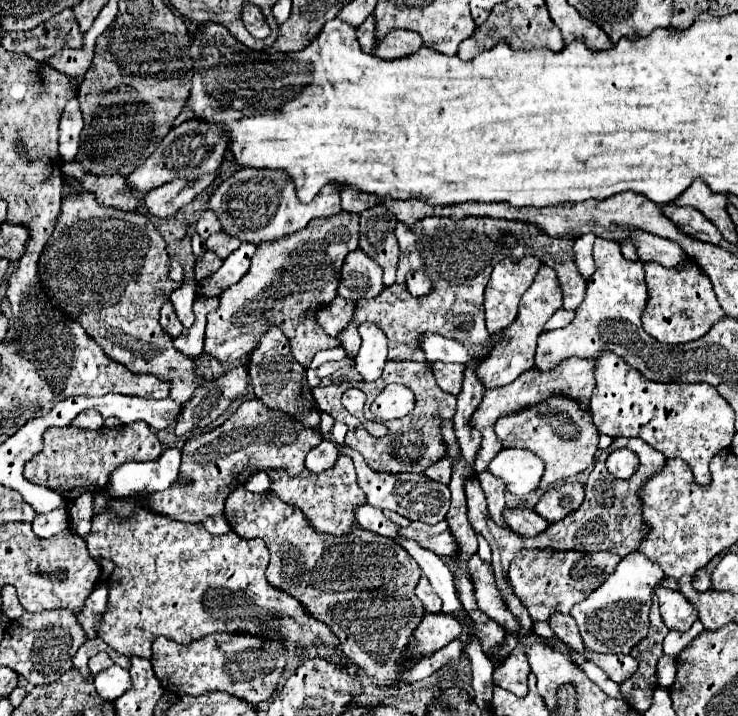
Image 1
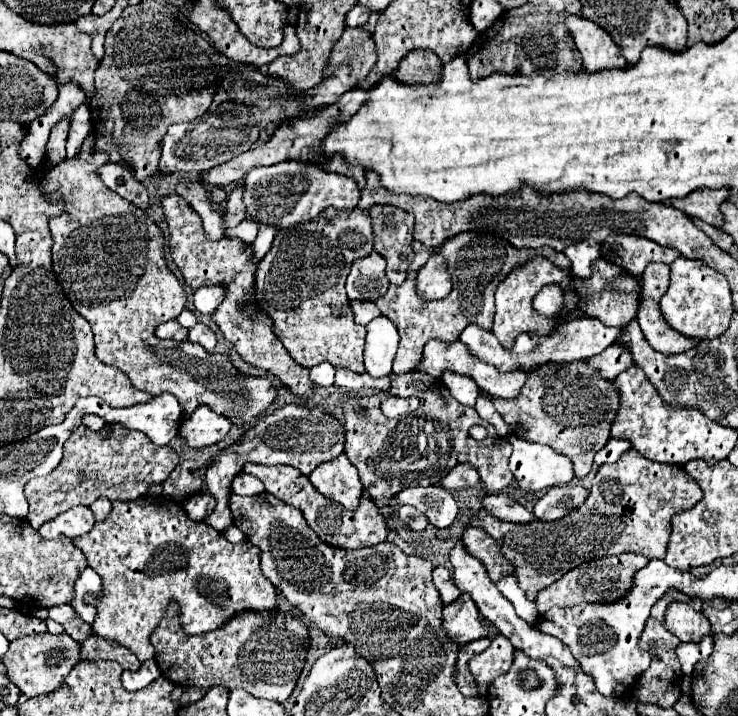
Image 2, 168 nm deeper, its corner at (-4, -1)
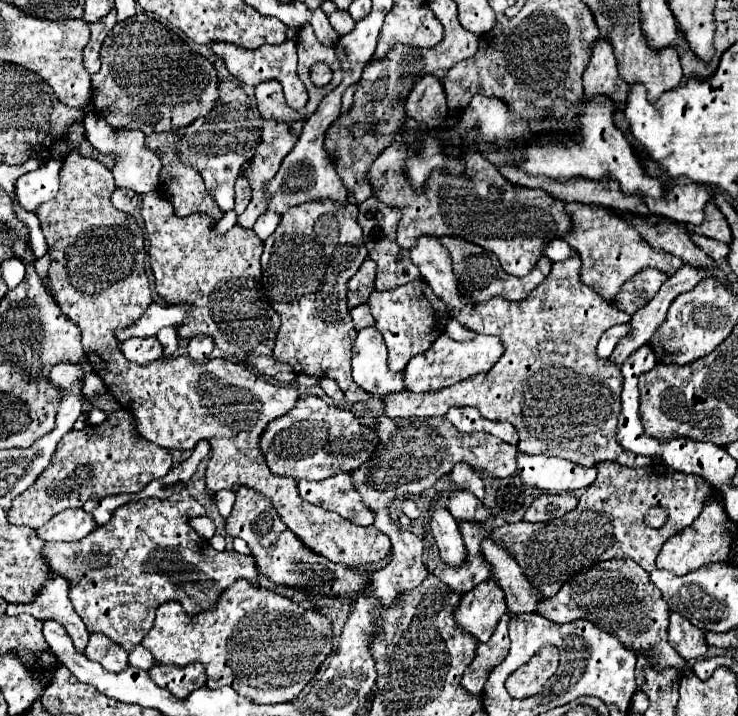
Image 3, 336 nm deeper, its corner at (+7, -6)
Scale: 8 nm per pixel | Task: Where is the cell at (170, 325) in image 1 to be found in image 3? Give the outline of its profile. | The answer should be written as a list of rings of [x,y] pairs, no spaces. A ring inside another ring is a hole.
[[[156,337],[152,339],[128,339],[120,343],[120,351],[138,365],[146,365],[150,361],[156,361],[160,357],[160,343],[156,343]]]

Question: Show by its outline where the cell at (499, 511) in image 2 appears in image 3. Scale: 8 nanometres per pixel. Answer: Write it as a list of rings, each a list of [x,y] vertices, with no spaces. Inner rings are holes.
[[[454,491],[448,497],[446,507],[454,519],[460,521],[486,521],[490,517],[490,511],[482,505],[482,501],[468,491]]]

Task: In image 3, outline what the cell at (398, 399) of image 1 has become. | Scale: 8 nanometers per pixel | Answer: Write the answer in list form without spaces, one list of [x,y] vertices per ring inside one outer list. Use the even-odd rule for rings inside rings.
[[[420,235],[416,245],[410,249],[412,263],[420,269],[424,281],[432,287],[436,297],[446,301],[448,313],[466,329],[480,335],[496,335],[502,339],[506,353],[502,359],[488,371],[488,375],[468,377],[462,383],[456,383],[444,391],[432,393],[400,393],[384,398],[386,415],[392,419],[409,417],[444,417],[450,407],[476,407],[490,421],[508,421],[516,427],[520,435],[518,449],[522,453],[544,453],[570,459],[582,467],[594,467],[604,461],[618,461],[626,467],[640,469],[650,465],[650,457],[636,455],[626,451],[616,441],[616,425],[620,415],[620,393],[624,377],[620,367],[614,361],[602,359],[596,353],[596,345],[602,333],[618,323],[628,323],[630,315],[612,307],[604,301],[592,287],[586,287],[580,281],[580,257],[572,255],[564,261],[552,265],[550,275],[524,299],[518,303],[506,301],[502,297],[488,299],[484,303],[470,305],[460,299],[458,283],[454,283],[452,257],[448,249],[434,235]]]

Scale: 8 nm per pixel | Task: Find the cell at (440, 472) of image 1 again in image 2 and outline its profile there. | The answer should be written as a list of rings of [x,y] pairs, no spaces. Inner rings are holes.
[[[457,464],[441,480],[441,486],[447,488],[447,490],[461,490],[463,486],[475,486],[479,482],[481,482],[479,474],[471,464]]]

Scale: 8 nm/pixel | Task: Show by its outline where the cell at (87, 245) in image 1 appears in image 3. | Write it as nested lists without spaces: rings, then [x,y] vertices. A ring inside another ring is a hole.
[[[72,151],[72,155],[68,155],[60,169],[60,191],[52,201],[40,205],[38,219],[46,235],[48,251],[52,251],[52,291],[56,291],[56,301],[60,309],[82,329],[82,345],[90,359],[90,365],[94,367],[94,373],[104,381],[106,389],[114,395],[120,407],[128,409],[134,415],[136,427],[140,429],[138,433],[160,447],[180,451],[194,449],[198,441],[206,439],[210,443],[206,487],[210,491],[220,491],[232,485],[248,485],[250,489],[266,495],[274,503],[276,511],[290,527],[290,531],[316,555],[348,567],[360,567],[386,559],[392,553],[392,543],[376,527],[354,525],[338,513],[324,511],[302,501],[294,479],[278,477],[268,469],[266,459],[260,451],[260,435],[270,421],[286,415],[290,409],[296,407],[300,389],[294,383],[276,385],[256,375],[248,367],[232,363],[228,359],[192,363],[192,359],[188,357],[172,357],[152,361],[148,365],[136,365],[122,355],[114,331],[118,331],[120,327],[128,327],[132,319],[138,319],[148,309],[148,303],[152,303],[152,291],[144,271],[144,233],[132,215],[122,213],[112,205],[110,195],[114,193],[114,189],[114,177],[106,167],[100,167],[100,163],[92,163],[92,159],[84,159],[76,155],[76,151]]]

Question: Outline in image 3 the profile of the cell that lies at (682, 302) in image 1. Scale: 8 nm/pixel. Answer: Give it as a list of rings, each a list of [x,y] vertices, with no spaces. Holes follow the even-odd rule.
[[[646,267],[638,271],[628,283],[624,283],[612,301],[620,311],[628,311],[628,315],[634,315],[656,295],[666,279],[668,275],[664,275],[662,271]]]

